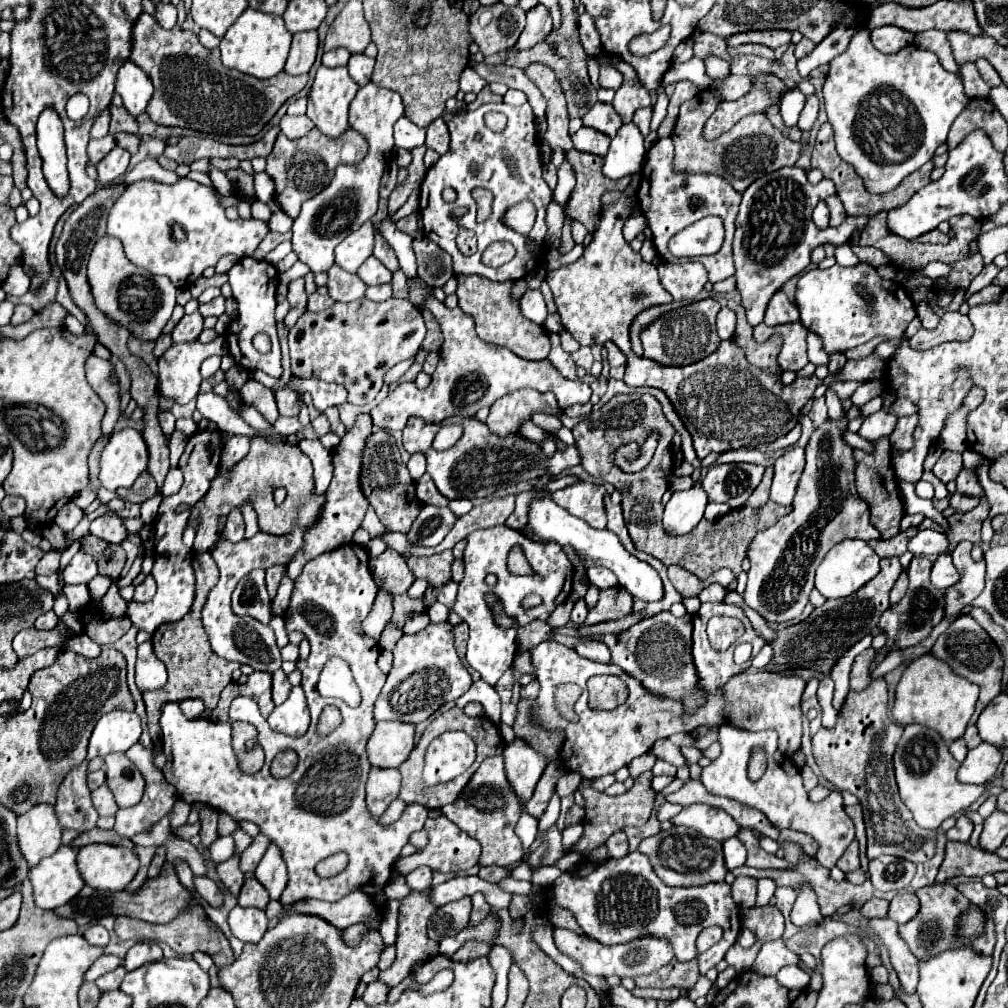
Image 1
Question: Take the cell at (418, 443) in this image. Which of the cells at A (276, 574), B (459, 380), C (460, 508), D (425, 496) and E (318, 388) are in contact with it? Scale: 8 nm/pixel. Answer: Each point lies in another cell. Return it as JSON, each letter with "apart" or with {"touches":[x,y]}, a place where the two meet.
{"A":"apart","B":{"touches":[422,419]},"C":{"touches":[463,498]},"D":{"touches":[436,486]},"E":"apart"}

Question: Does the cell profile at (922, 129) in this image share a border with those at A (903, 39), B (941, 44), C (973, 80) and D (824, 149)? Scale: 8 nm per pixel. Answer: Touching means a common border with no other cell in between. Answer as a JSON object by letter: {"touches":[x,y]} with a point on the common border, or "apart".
{"A":{"touches":[880,50]},"B":{"touches":[937,58]},"C":{"touches":[963,87]},"D":{"touches":[859,175]}}

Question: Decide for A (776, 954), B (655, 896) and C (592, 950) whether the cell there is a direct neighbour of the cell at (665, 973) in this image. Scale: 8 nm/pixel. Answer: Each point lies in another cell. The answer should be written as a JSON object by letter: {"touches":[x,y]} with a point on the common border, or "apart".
{"A":"apart","B":{"touches":[690,960]},"C":{"touches":[656,970]}}

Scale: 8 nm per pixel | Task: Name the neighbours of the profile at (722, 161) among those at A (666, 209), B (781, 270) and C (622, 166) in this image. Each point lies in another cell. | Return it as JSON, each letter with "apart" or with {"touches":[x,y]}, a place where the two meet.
{"A":{"touches":[700,172]},"B":{"touches":[766,174]},"C":"apart"}

